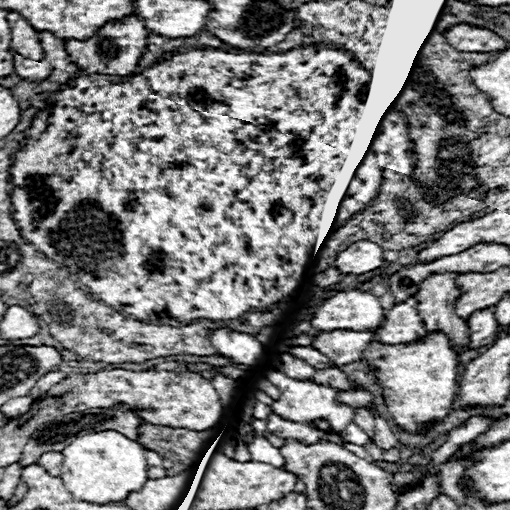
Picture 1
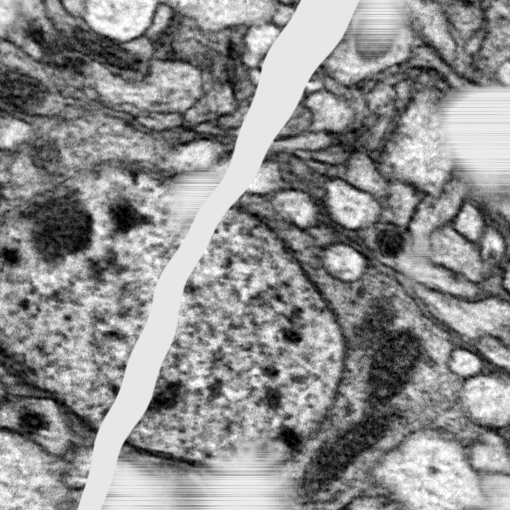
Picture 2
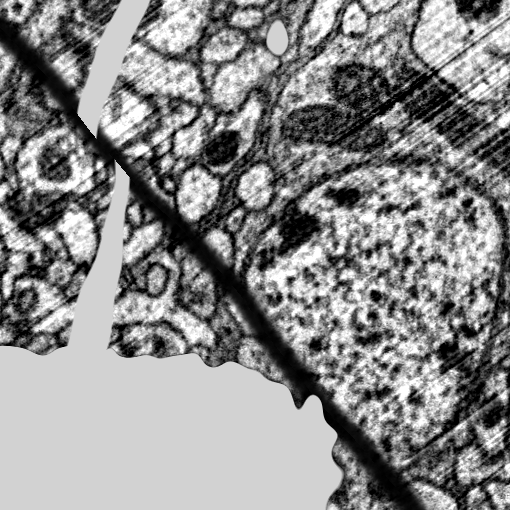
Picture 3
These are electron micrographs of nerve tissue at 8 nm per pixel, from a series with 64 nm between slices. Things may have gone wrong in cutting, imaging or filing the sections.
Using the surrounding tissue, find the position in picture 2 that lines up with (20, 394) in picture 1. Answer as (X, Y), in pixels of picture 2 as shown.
(27, 60)

